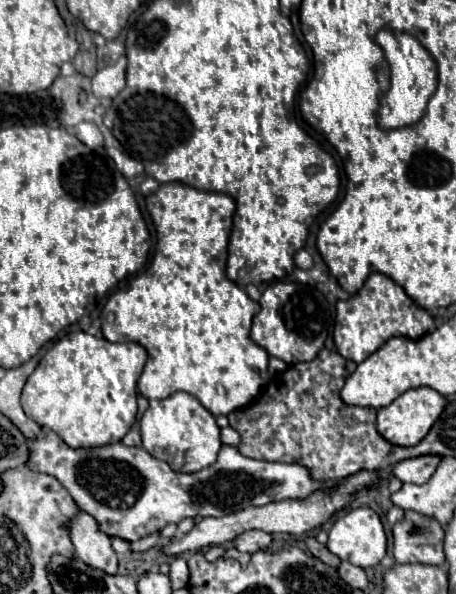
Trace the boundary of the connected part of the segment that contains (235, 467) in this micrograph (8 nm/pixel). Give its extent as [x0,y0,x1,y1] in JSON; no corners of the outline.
[30,431,324,541]

